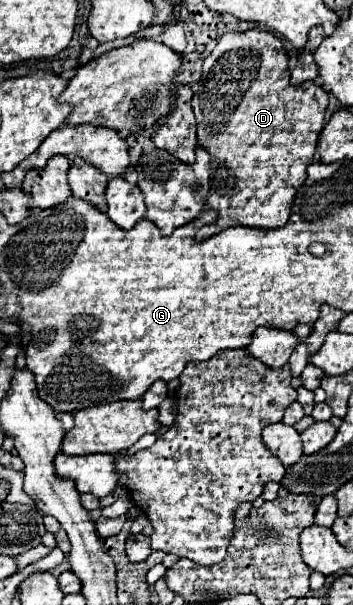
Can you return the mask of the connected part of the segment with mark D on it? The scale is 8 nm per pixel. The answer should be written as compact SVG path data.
M249 29L245 33L227 33L219 39L213 53L203 63L203 77L193 95L195 115L203 115L197 125L199 145L211 155L211 189L207 193L207 207L217 211L217 219L197 231L195 241L205 241L227 227L283 227L291 215L293 197L307 179L307 167L313 163L317 139L323 129L325 109L329 103L327 91L313 81L291 85L289 59L283 43L263 29Z

